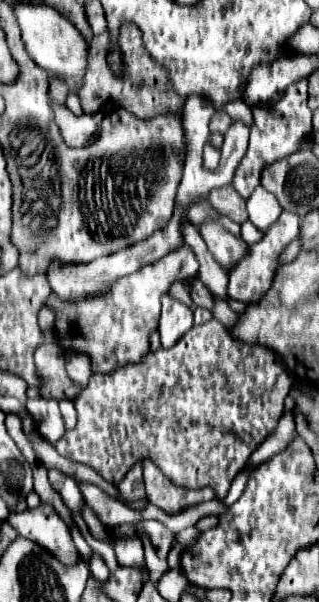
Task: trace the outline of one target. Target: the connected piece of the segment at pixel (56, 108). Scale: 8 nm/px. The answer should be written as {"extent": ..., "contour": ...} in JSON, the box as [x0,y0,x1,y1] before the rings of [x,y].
{"extent":[49,99,101,147],"contour":[[[49,99],[49,105],[55,113],[55,123],[61,129],[61,135],[69,147],[85,147],[87,141],[95,135],[101,125],[99,113],[81,113],[75,115],[69,107]]]}

